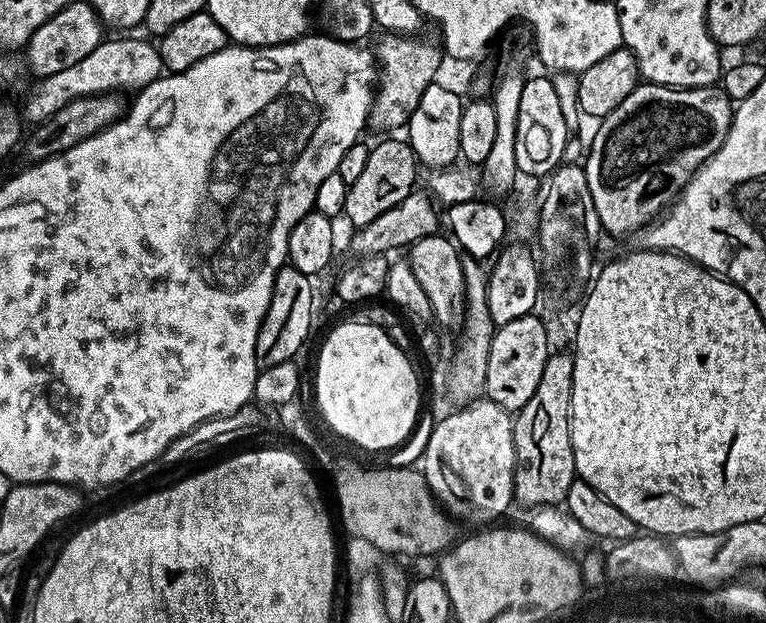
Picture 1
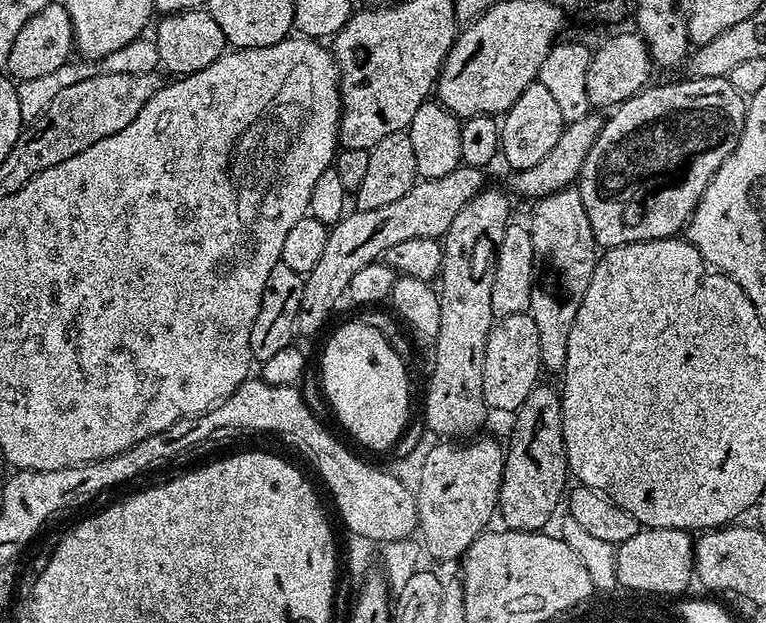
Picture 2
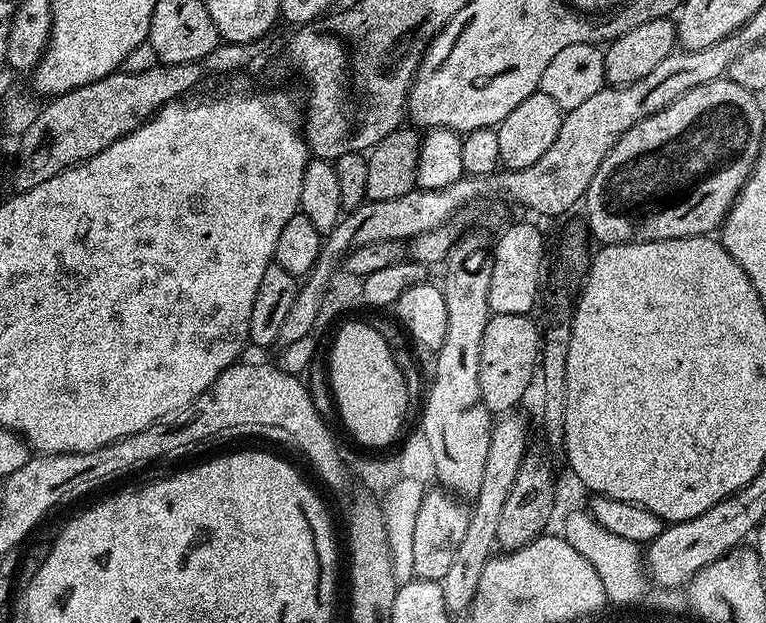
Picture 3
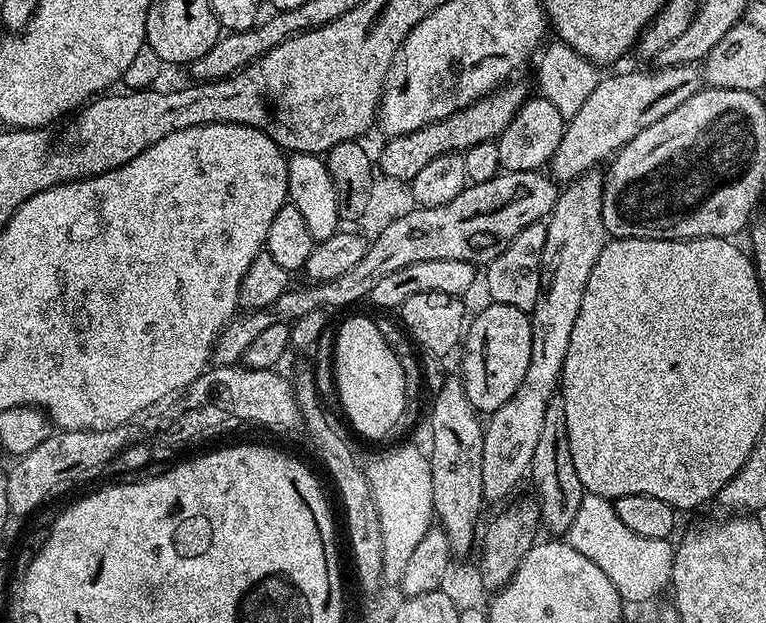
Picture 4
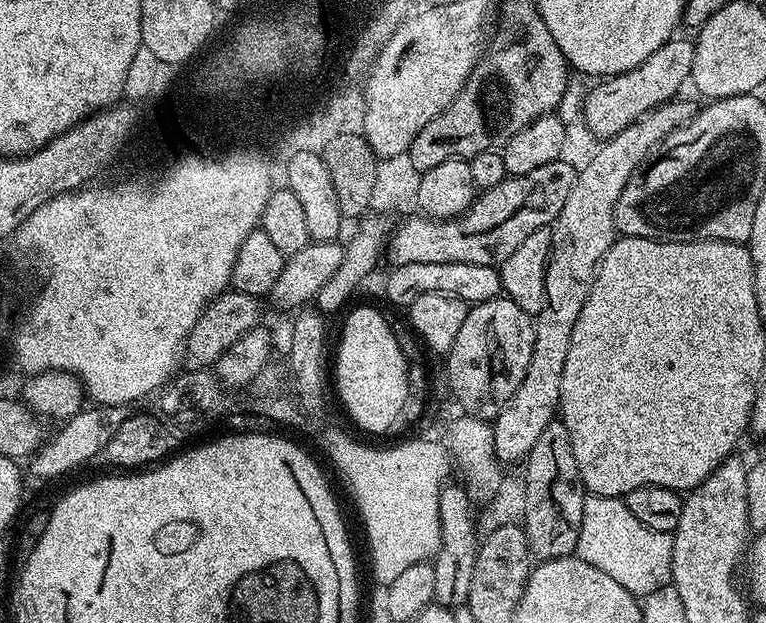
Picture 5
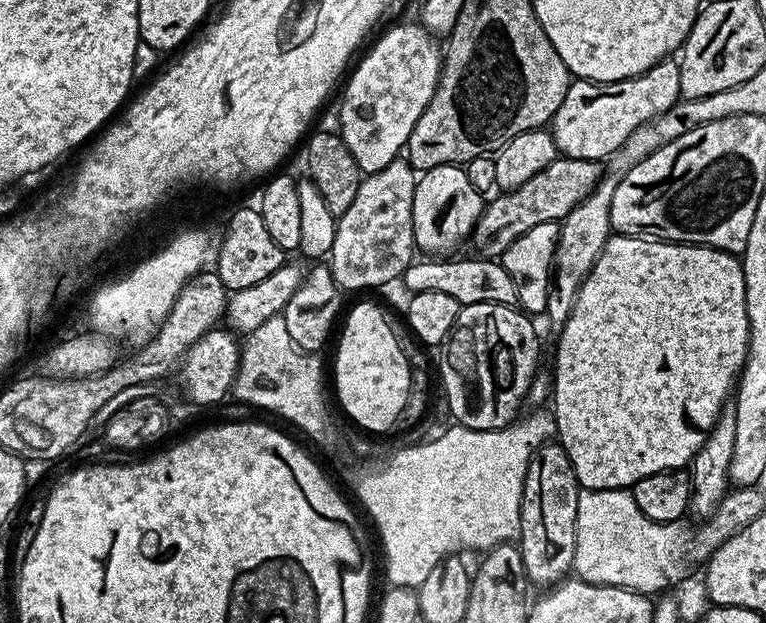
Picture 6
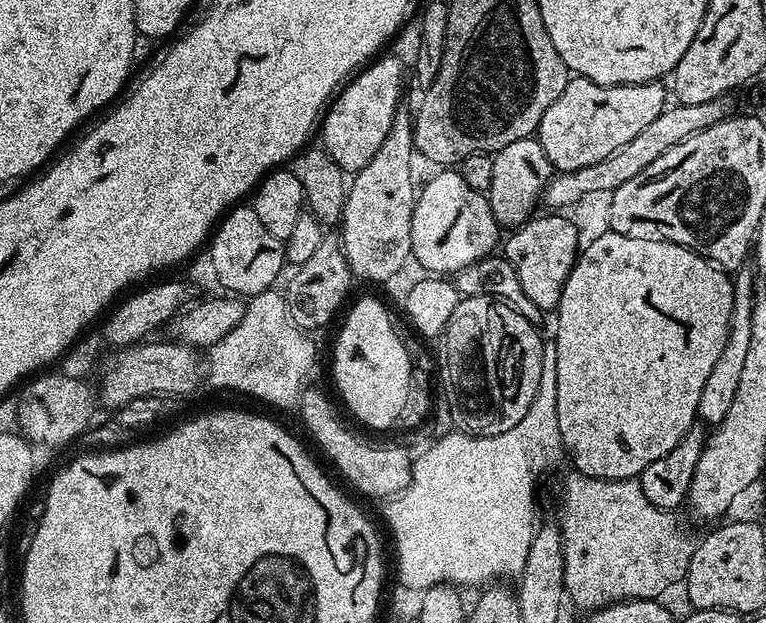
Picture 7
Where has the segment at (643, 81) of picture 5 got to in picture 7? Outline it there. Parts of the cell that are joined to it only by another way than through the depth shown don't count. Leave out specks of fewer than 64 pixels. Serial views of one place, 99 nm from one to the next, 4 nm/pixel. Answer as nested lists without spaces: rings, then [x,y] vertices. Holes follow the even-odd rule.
[[[573,75],[566,90],[562,90],[562,94],[554,98],[550,110],[542,114],[538,129],[540,145],[542,150],[546,150],[546,158],[550,158],[553,169],[557,173],[582,170],[602,162],[602,158],[606,158],[606,154],[614,154],[618,146],[626,146],[630,138],[664,112],[663,87],[665,85],[660,82],[606,86],[590,82],[584,76]]]

